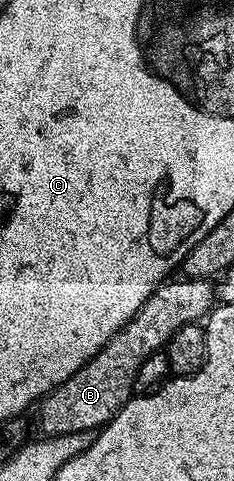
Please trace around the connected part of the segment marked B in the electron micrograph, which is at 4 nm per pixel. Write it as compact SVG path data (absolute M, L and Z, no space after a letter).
M179 278L161 283L142 309L134 313L130 322L95 357L86 361L74 377L39 400L40 427L45 436L95 432L103 427L133 398L134 377L142 361L146 361L150 353L165 350L170 337L174 337L182 325L200 323L209 314L214 303L213 284L207 279Z

